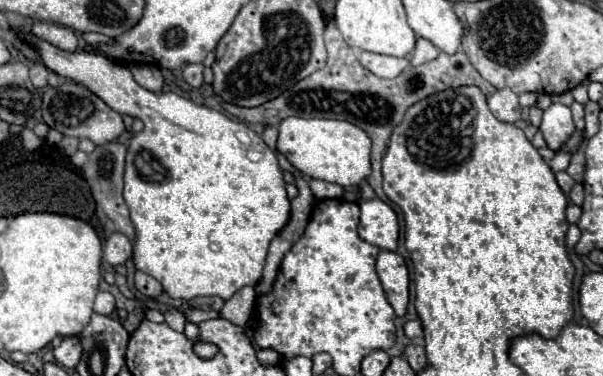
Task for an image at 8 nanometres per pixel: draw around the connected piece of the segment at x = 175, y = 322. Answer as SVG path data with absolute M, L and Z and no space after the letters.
M167 309L165 311L165 323L175 329L175 331L183 331L185 329L185 315L179 309Z

